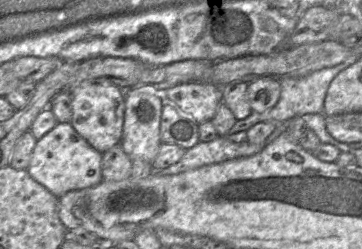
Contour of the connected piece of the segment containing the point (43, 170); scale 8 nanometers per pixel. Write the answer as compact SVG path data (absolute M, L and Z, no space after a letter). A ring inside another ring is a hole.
M57 123L52 130L37 140L26 170L35 181L60 198L69 191L99 184L103 180L101 161L102 154L95 150L70 123Z

